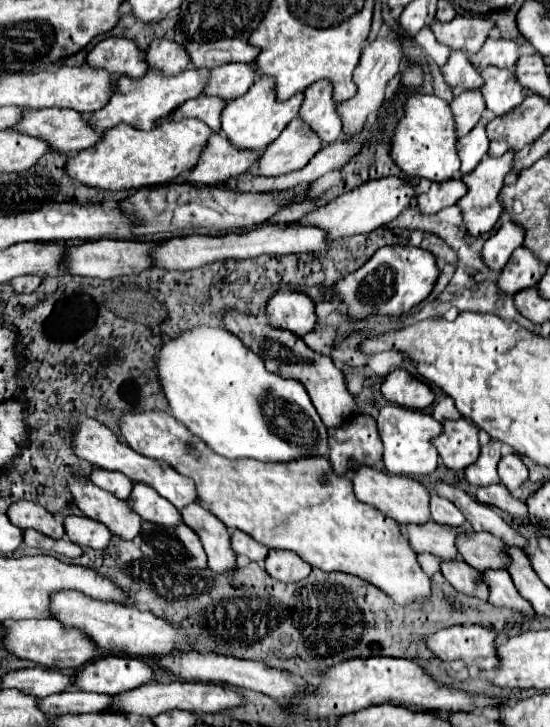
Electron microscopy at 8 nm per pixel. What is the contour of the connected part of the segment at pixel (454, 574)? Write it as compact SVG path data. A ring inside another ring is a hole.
M444 560L442 574L458 592L480 600L488 598L488 586L482 574L476 572L476 568L468 566L464 560Z

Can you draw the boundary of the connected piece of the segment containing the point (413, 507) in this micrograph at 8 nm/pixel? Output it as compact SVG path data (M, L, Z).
M354 466L350 472L350 480L354 484L354 494L360 502L368 502L376 510L380 510L384 516L396 520L398 524L422 524L428 522L430 518L430 508L428 508L428 488L416 482L414 478L408 476L396 476L388 474L382 470L376 470L372 466Z

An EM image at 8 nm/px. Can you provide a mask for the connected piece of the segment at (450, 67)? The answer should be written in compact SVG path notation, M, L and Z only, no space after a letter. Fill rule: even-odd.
M456 50L450 54L446 66L442 66L442 74L450 86L464 88L482 88L484 78L480 76L480 68L470 62L470 54L464 50Z

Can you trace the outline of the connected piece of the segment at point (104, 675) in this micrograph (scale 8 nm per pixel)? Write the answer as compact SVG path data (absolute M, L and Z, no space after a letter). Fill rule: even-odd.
M114 654L84 666L84 670L80 670L76 676L80 676L80 680L76 680L78 690L110 696L134 690L156 680L156 672L146 658Z

